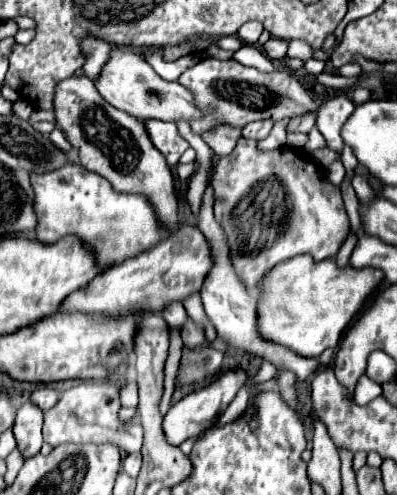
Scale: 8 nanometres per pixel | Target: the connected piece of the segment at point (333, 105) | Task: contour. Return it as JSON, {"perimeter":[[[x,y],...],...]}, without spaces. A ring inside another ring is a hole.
{"perimeter":[[[335,96],[323,106],[319,106],[319,116],[317,116],[317,128],[325,136],[327,146],[335,152],[341,152],[345,148],[341,130],[345,122],[351,118],[351,112],[355,110],[353,102],[347,100],[345,96]]]}

